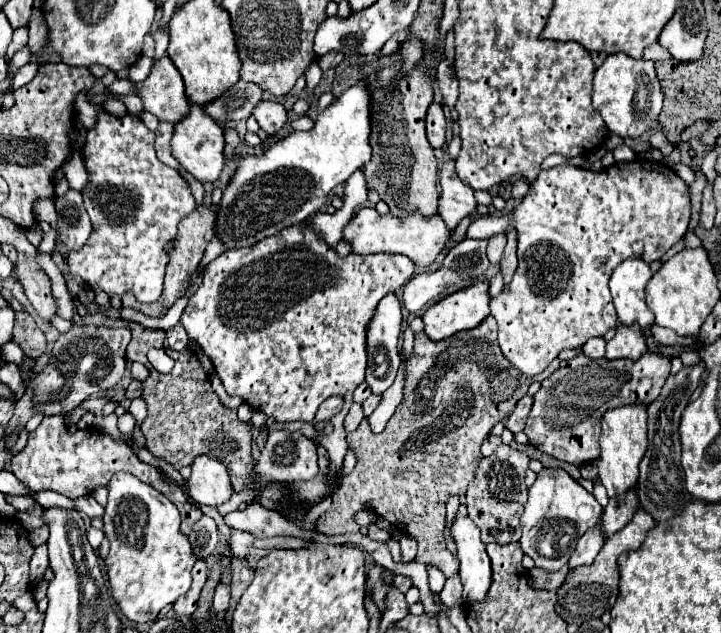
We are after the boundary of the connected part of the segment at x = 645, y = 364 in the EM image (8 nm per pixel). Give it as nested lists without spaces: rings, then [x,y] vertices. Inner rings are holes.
[[[583,352],[571,360],[563,360],[559,368],[541,382],[539,392],[533,396],[533,406],[525,422],[525,434],[537,444],[545,454],[569,462],[573,466],[583,466],[599,456],[599,418],[603,412],[627,406],[627,404],[651,404],[671,370],[669,358],[647,352],[637,362],[591,360]]]

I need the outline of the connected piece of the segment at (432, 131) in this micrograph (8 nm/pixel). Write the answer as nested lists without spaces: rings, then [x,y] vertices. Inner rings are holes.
[[[431,104],[427,112],[427,138],[433,148],[443,148],[445,132],[447,132],[447,118],[443,106]]]

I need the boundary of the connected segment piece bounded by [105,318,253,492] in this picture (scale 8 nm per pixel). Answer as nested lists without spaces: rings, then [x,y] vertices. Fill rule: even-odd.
[[[105,320],[107,328],[129,328],[133,338],[125,352],[129,362],[141,362],[149,370],[149,378],[143,380],[143,400],[147,404],[147,418],[141,424],[141,432],[147,440],[147,450],[169,462],[175,470],[193,462],[195,456],[207,454],[213,460],[219,460],[229,470],[231,486],[235,492],[241,492],[247,486],[247,480],[253,476],[251,464],[251,430],[249,424],[239,422],[237,410],[225,408],[217,394],[211,388],[209,374],[203,370],[197,354],[191,348],[181,352],[169,350],[163,346],[165,332],[163,330],[147,330],[141,324],[127,322],[127,320]],[[149,348],[163,348],[173,360],[175,368],[169,374],[159,374],[151,368],[147,360]]]

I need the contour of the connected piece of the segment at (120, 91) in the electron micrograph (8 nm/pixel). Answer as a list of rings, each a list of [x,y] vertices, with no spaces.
[[[115,80],[107,92],[115,94],[115,96],[125,96],[125,94],[135,94],[135,84],[133,82],[127,82],[127,80]]]

